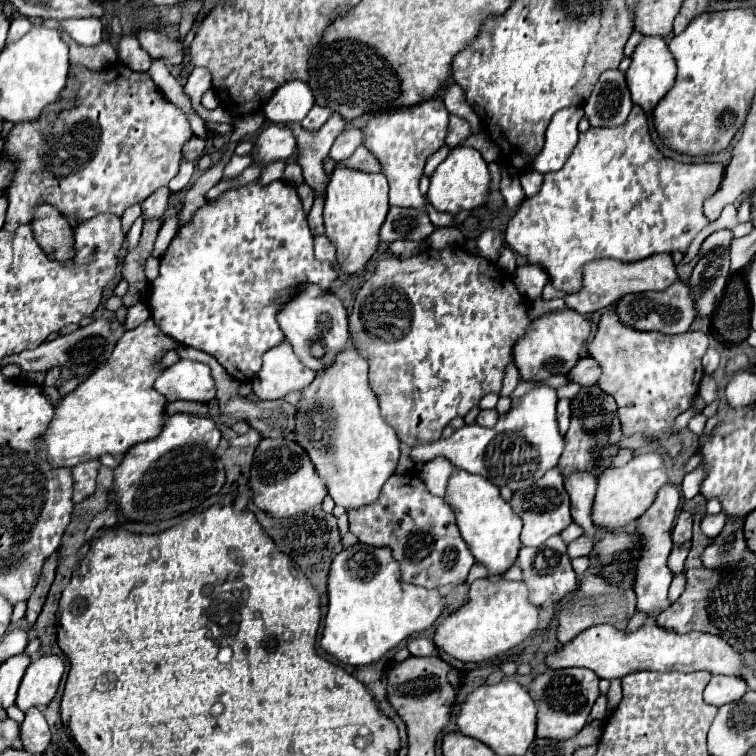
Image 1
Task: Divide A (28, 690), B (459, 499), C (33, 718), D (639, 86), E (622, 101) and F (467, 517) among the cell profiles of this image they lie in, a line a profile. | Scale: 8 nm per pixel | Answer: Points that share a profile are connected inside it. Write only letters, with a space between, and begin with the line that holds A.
A
B F
C
D
E

